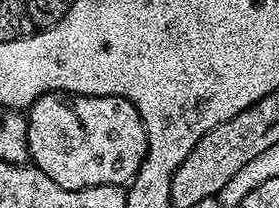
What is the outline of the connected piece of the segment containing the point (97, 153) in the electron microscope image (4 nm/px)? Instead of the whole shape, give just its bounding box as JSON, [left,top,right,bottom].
[28,93,146,189]

